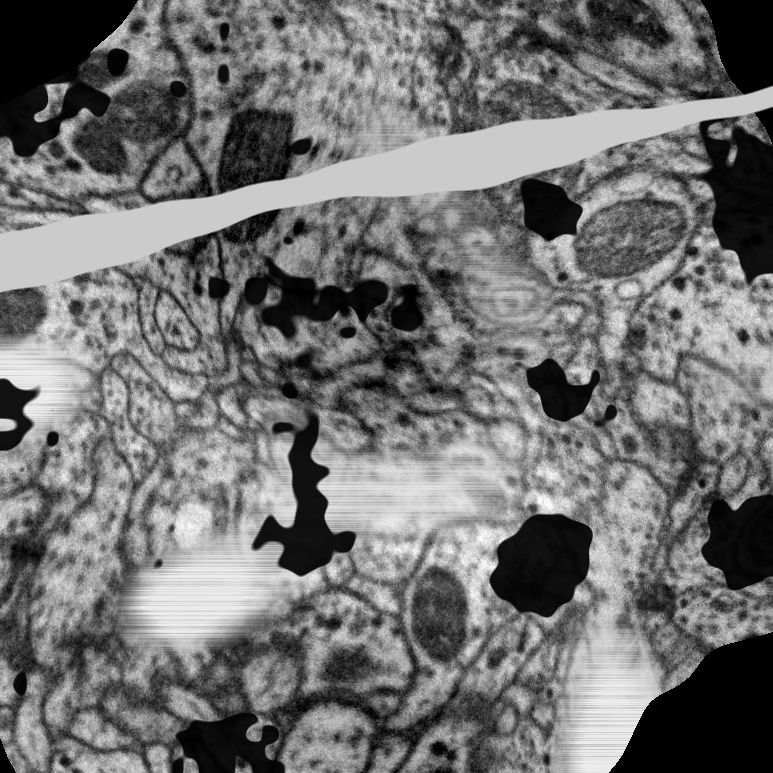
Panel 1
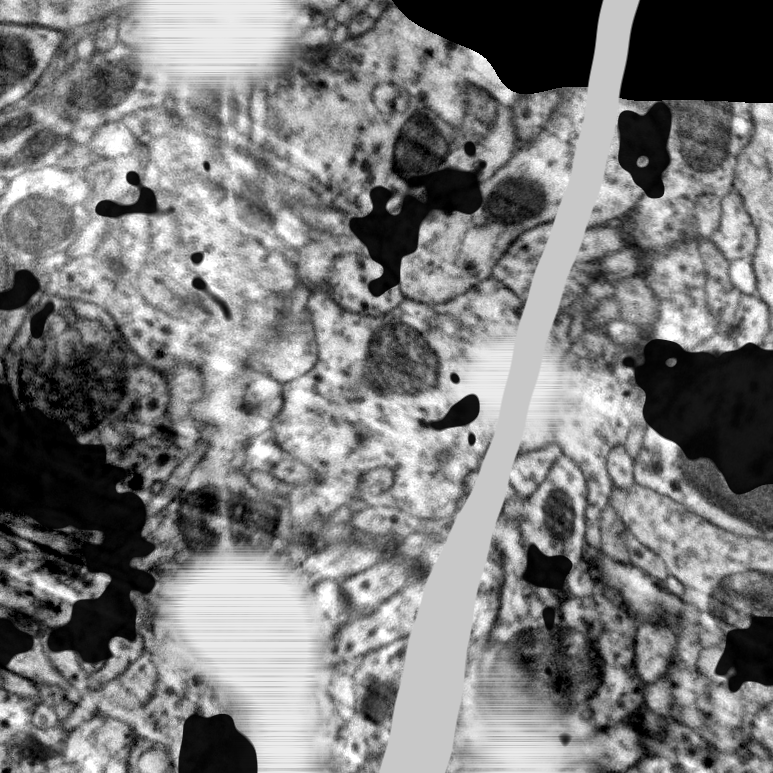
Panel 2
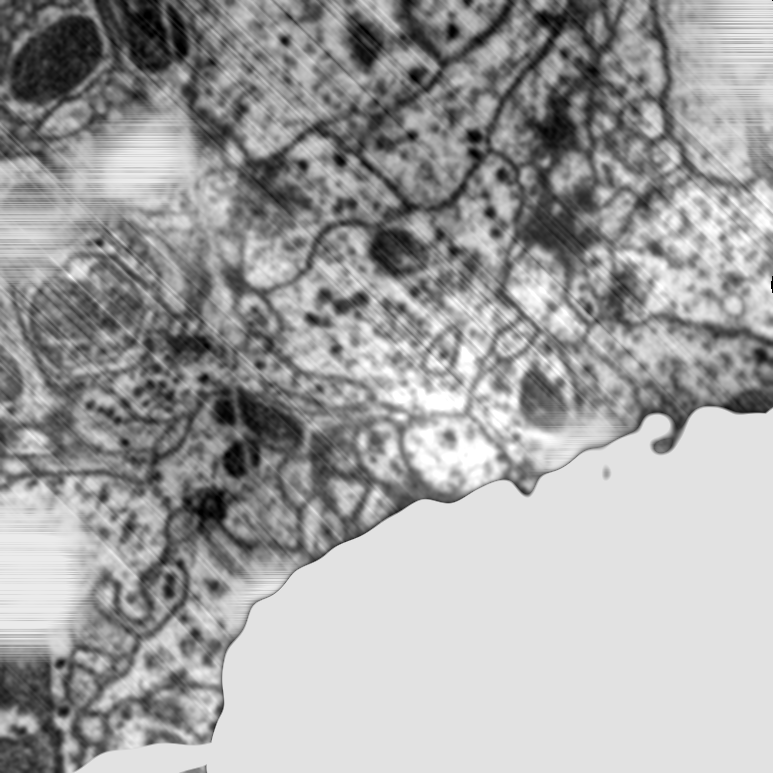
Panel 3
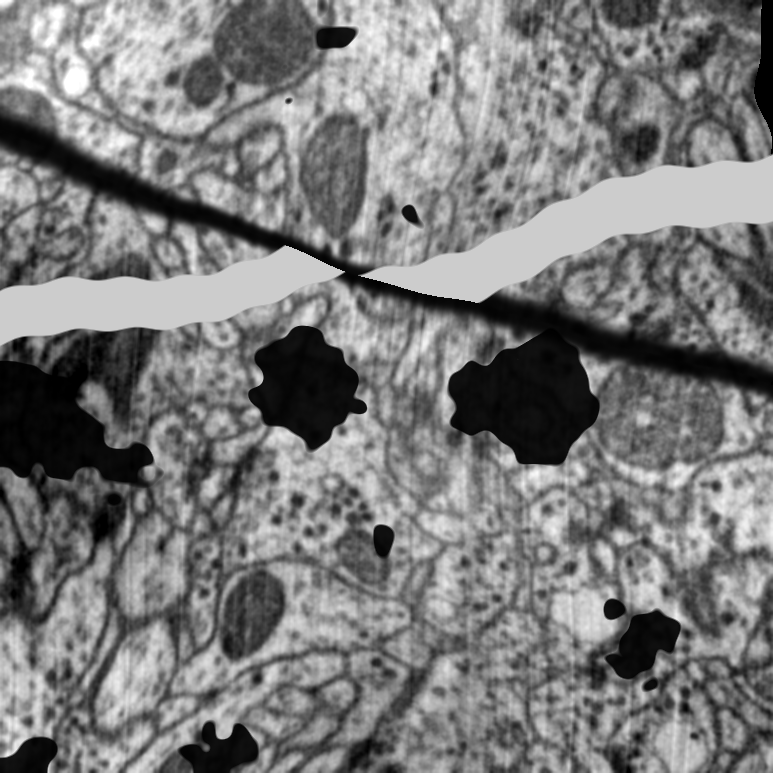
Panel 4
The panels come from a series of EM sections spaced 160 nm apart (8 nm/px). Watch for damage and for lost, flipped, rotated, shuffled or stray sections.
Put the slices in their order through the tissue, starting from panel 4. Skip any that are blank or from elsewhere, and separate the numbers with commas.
4, 1, 3, 2

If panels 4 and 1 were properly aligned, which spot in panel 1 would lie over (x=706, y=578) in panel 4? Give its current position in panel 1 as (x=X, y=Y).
(x=749, y=330)

